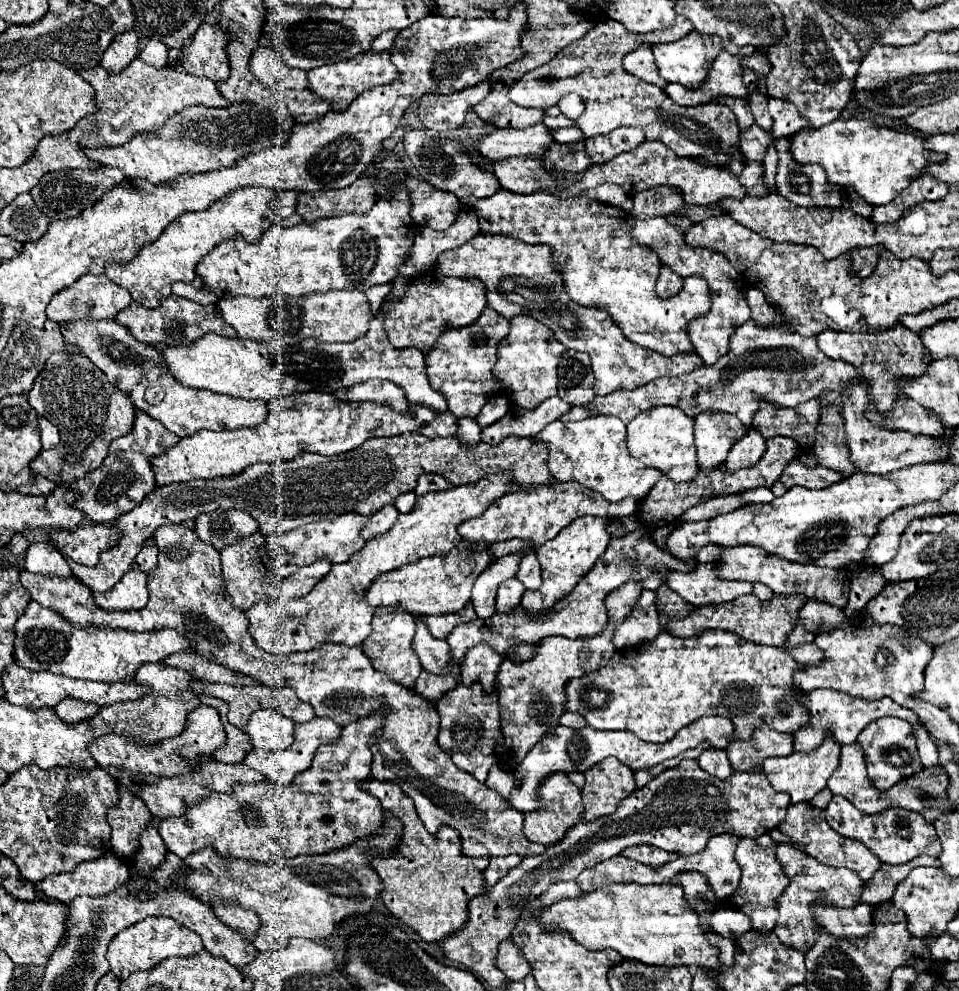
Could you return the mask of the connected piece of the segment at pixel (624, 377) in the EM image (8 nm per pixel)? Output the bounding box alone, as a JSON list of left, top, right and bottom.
[437,234,703,396]

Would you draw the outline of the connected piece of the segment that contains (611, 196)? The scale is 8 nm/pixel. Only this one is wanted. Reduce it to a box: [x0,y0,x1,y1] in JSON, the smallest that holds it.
[585,183,633,212]

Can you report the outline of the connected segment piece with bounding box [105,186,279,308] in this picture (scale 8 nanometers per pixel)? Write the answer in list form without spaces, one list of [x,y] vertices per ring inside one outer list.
[[[263,186],[237,188],[231,194],[223,196],[221,200],[213,202],[207,210],[187,212],[179,216],[165,228],[159,240],[143,248],[139,258],[127,264],[115,264],[115,262],[107,264],[105,276],[113,280],[117,286],[127,288],[133,300],[139,302],[141,306],[155,308],[161,304],[161,300],[171,296],[173,282],[189,282],[191,278],[195,278],[195,266],[217,244],[235,238],[243,238],[249,244],[257,244],[261,234],[279,220],[275,198],[277,198],[277,190],[271,188],[263,188]]]

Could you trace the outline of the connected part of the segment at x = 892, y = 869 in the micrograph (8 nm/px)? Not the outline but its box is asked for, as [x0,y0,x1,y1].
[863,856,939,906]

